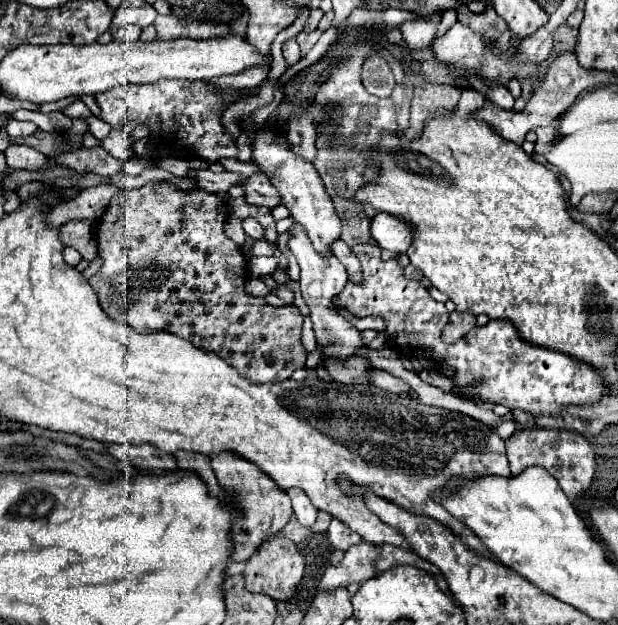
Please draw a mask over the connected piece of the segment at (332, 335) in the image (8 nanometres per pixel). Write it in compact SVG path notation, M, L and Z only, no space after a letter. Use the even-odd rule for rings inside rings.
M293 223L291 229L289 229L287 247L297 257L297 263L301 267L301 281L299 281L301 283L301 295L303 295L303 299L305 299L309 311L311 311L317 343L333 347L333 349L325 349L325 357L343 359L345 355L347 357L355 355L355 349L363 347L361 333L347 319L343 319L341 315L337 315L335 313L335 305L333 305L333 297L339 295L343 291L345 283L347 283L347 271L345 271L345 267L331 253L319 255L319 251L315 251L315 247L311 247L311 239L307 239L307 231L303 231L303 227L299 227L299 223Z

